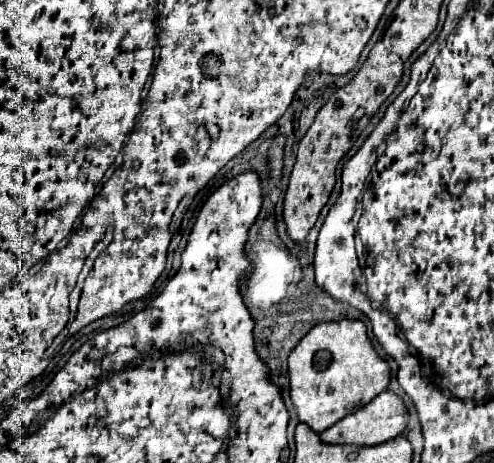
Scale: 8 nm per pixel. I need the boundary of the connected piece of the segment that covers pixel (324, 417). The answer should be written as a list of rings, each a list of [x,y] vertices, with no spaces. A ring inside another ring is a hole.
[[[338,320],[338,322],[324,322],[314,326],[300,344],[288,356],[288,380],[290,380],[290,398],[298,412],[298,420],[306,422],[314,432],[324,432],[344,416],[356,412],[358,408],[366,406],[372,398],[386,390],[390,382],[390,368],[388,364],[376,354],[372,342],[366,336],[366,326],[360,320]],[[326,350],[330,352],[330,362],[326,368],[316,368],[314,354]]]

